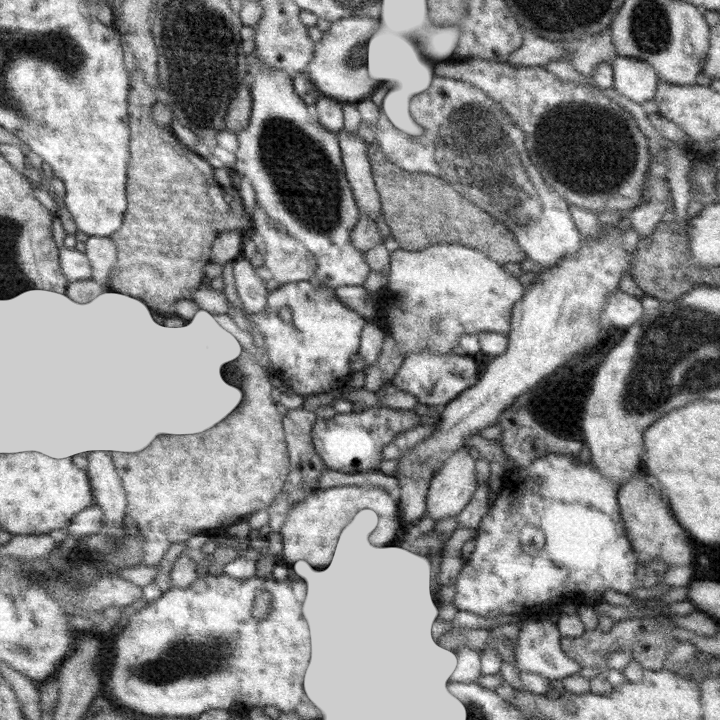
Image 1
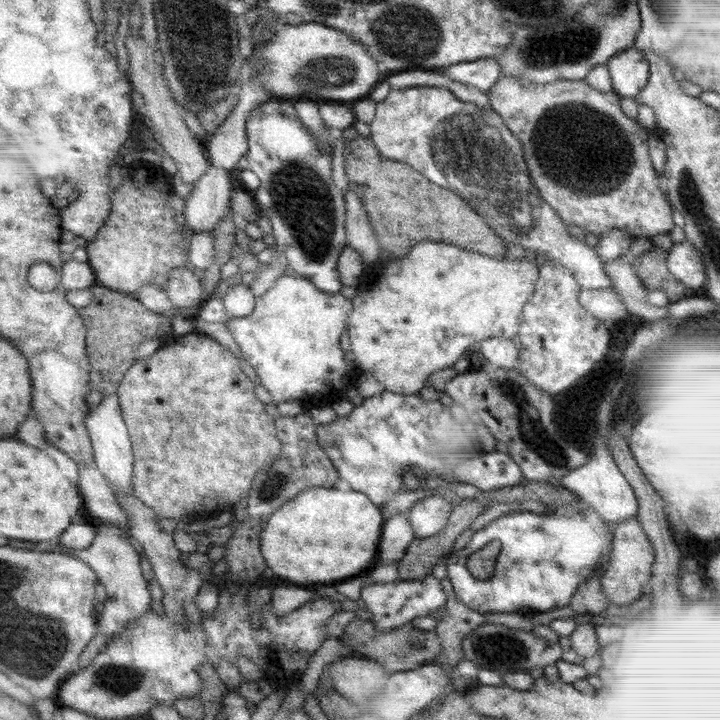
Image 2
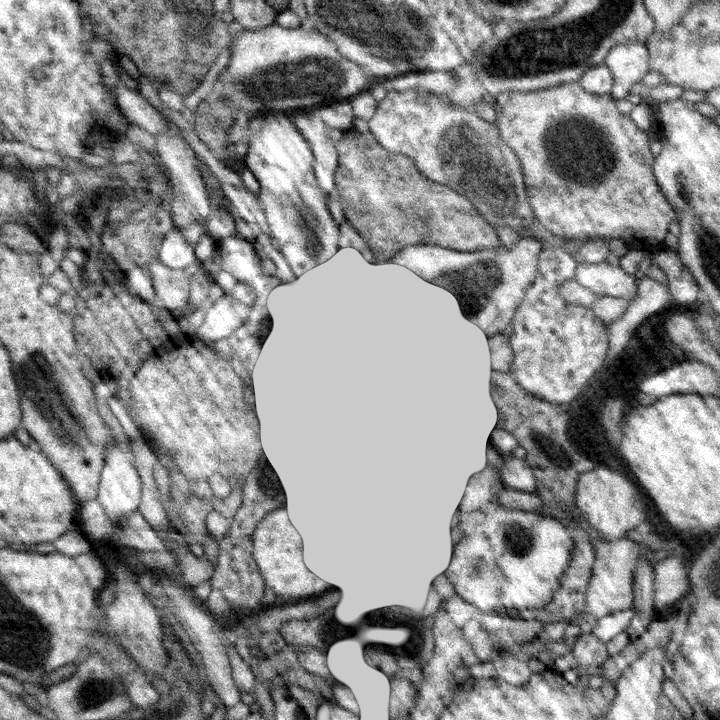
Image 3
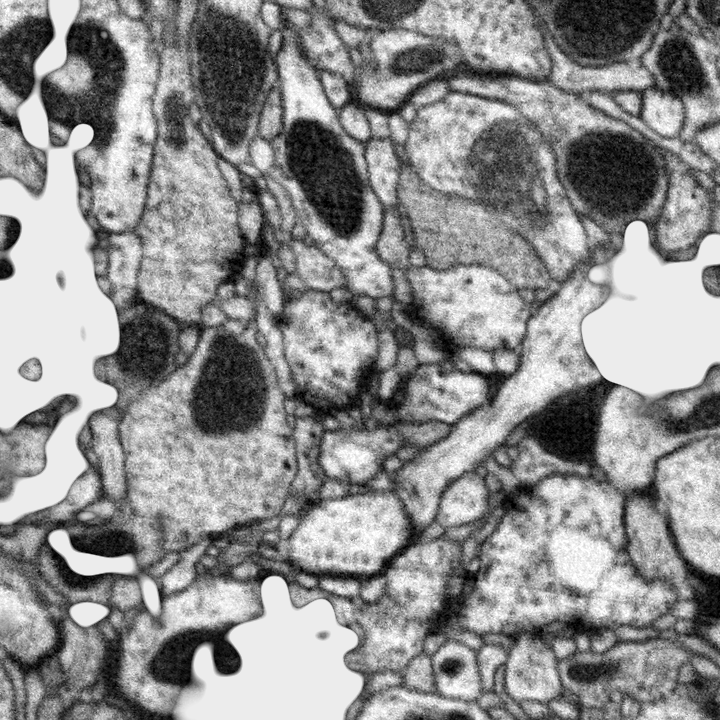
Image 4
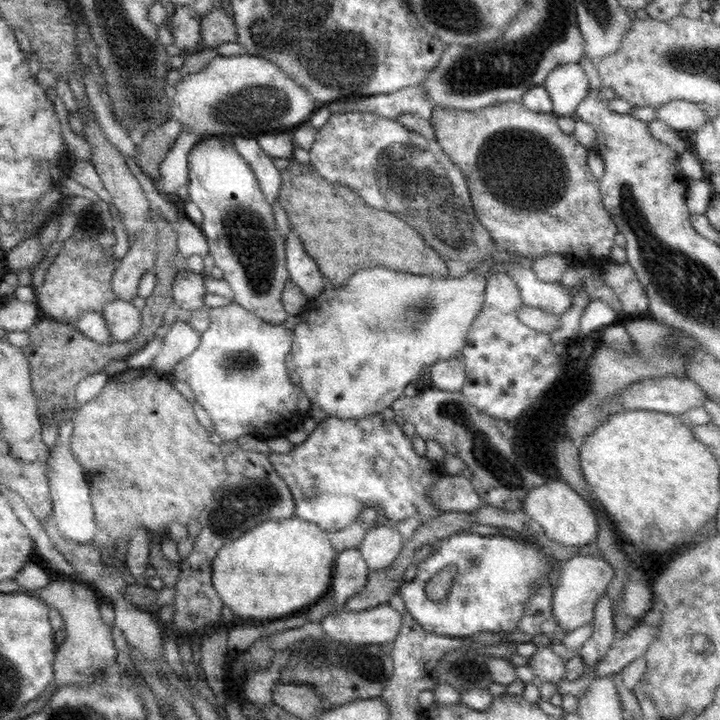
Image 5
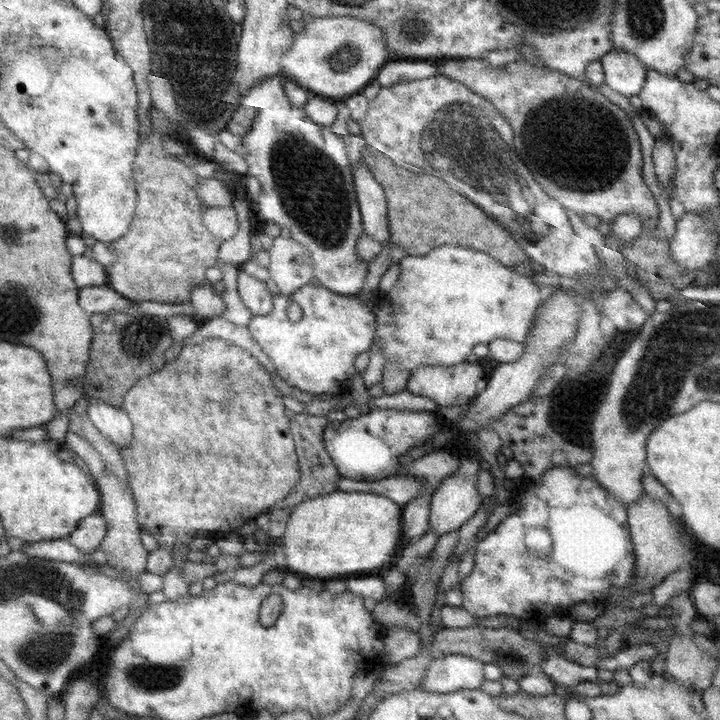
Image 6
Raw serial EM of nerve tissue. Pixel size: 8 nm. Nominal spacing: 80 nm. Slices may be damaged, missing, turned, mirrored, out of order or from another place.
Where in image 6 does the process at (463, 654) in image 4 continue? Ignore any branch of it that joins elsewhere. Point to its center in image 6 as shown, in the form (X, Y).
(455, 672)

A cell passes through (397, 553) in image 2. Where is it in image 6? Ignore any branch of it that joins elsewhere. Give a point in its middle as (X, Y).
(416, 518)

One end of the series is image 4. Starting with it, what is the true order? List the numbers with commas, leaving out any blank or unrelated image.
4, 1, 6, 2, 5, 3

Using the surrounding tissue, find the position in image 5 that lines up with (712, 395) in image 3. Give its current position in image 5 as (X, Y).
(663, 410)

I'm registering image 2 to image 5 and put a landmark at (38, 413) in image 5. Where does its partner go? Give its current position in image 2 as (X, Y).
(88, 375)

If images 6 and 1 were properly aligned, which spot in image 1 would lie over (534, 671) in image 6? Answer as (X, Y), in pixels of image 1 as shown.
(525, 667)

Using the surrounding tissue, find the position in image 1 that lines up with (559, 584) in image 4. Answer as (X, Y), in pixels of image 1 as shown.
(559, 559)

